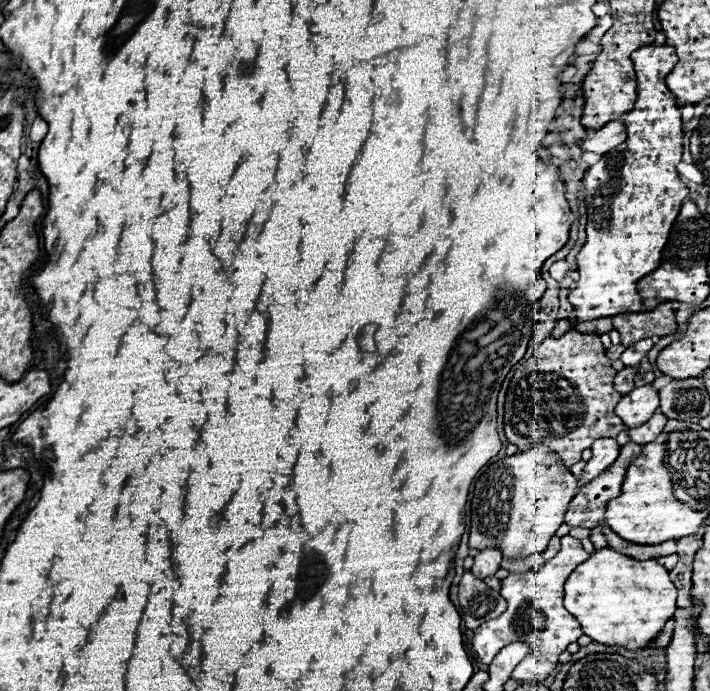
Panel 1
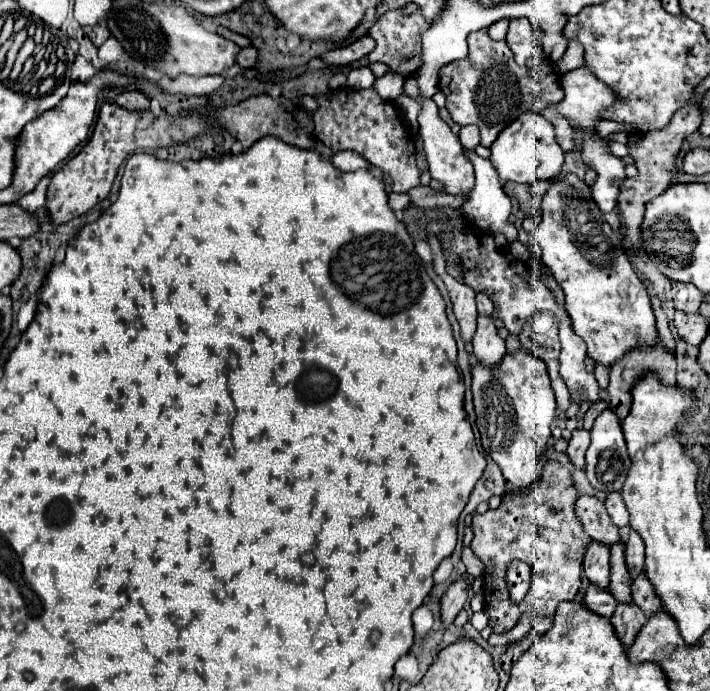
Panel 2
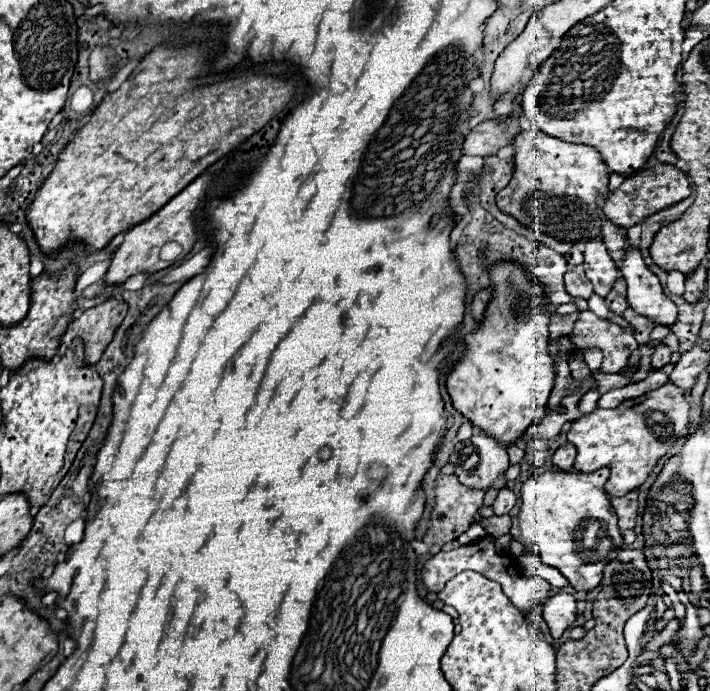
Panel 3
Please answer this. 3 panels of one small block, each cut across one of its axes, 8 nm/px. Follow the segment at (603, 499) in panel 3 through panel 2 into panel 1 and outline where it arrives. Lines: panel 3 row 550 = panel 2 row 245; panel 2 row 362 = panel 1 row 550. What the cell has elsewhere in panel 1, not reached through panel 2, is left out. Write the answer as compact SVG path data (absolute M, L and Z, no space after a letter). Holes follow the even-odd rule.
M612 548L592 552L590 558L568 576L564 590L564 606L576 616L586 636L598 644L620 646L630 652L648 648L676 610L676 588L664 566L654 558L642 562L632 560Z

